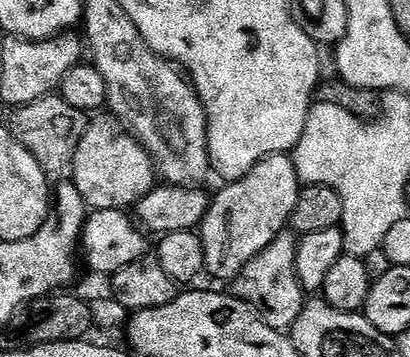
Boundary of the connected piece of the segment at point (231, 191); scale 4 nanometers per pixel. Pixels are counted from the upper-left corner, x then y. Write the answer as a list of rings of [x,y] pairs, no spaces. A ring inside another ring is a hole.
[[[292,156],[266,157],[247,176],[226,184],[218,197],[214,196],[203,230],[206,260],[217,269],[246,269],[250,261],[264,251],[286,228],[289,216],[299,209],[298,201],[303,181]]]

